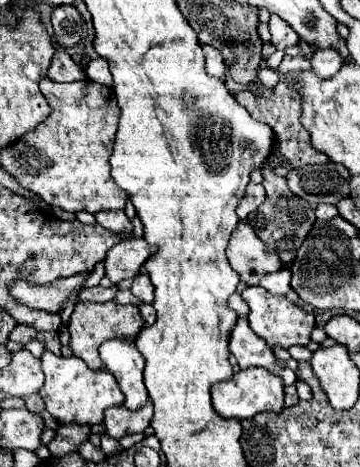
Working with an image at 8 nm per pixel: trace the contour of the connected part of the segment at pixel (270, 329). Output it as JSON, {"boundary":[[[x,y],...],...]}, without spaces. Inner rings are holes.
{"boundary":[[[247,287],[241,297],[245,299],[245,303],[249,305],[251,313],[249,313],[249,325],[251,329],[261,337],[265,339],[271,347],[275,343],[283,345],[285,349],[289,349],[291,345],[307,345],[311,339],[311,331],[315,327],[315,315],[313,311],[307,311],[305,307],[289,301],[287,297],[281,297],[281,295],[273,295],[273,293],[267,293],[263,287]]]}

